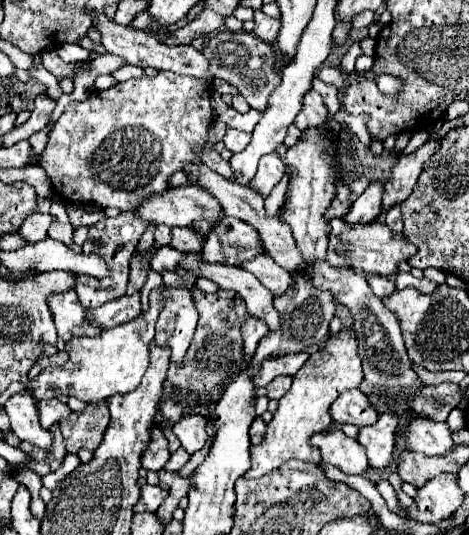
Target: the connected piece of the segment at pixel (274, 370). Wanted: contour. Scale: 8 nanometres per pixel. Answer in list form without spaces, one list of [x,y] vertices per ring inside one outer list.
[[[307,352],[267,358],[263,362],[261,370],[253,376],[253,382],[255,382],[255,386],[267,386],[275,376],[293,376],[305,364],[307,358],[309,358]]]

